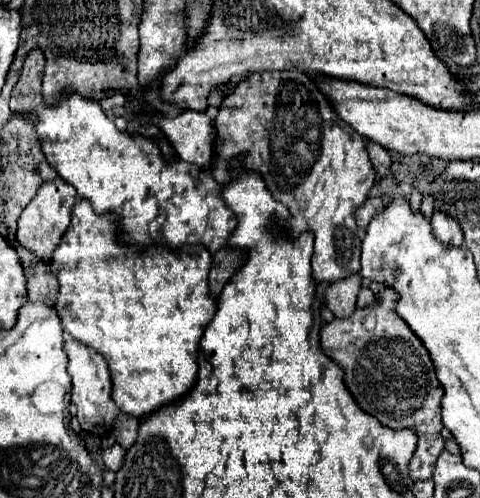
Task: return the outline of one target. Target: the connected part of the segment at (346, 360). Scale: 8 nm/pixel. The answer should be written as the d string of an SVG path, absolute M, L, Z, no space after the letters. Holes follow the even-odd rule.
M385 288L383 292L377 294L375 304L371 304L369 308L357 308L349 318L343 318L343 320L337 318L337 320L325 324L321 328L321 348L335 364L339 364L343 368L343 372L345 372L343 382L363 412L375 416L381 424L385 424L389 428L413 428L419 442L417 442L413 458L409 460L409 476L413 480L427 480L433 476L435 460L441 454L441 450L445 448L445 440L439 434L443 428L443 424L441 424L443 388L435 376L435 368L433 368L433 362L431 362L425 346L411 332L411 328L395 314L395 298L399 298L395 294L395 290ZM369 314L375 316L375 324L371 330L367 330L363 324L363 320Z

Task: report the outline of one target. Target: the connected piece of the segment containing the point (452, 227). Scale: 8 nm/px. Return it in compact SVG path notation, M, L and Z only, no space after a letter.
M435 210L433 218L431 218L431 224L433 224L433 234L439 240L443 240L445 244L449 244L449 246L461 246L463 244L461 226L451 216L447 216L445 212Z

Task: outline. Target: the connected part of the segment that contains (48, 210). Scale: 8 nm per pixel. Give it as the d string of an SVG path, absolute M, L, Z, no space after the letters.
M65 180L43 182L37 190L37 196L23 208L19 216L19 230L17 230L19 244L43 258L51 258L55 246L59 244L59 238L63 236L63 232L67 230L71 222L71 210L75 204L75 196L77 196L75 188L69 186Z

